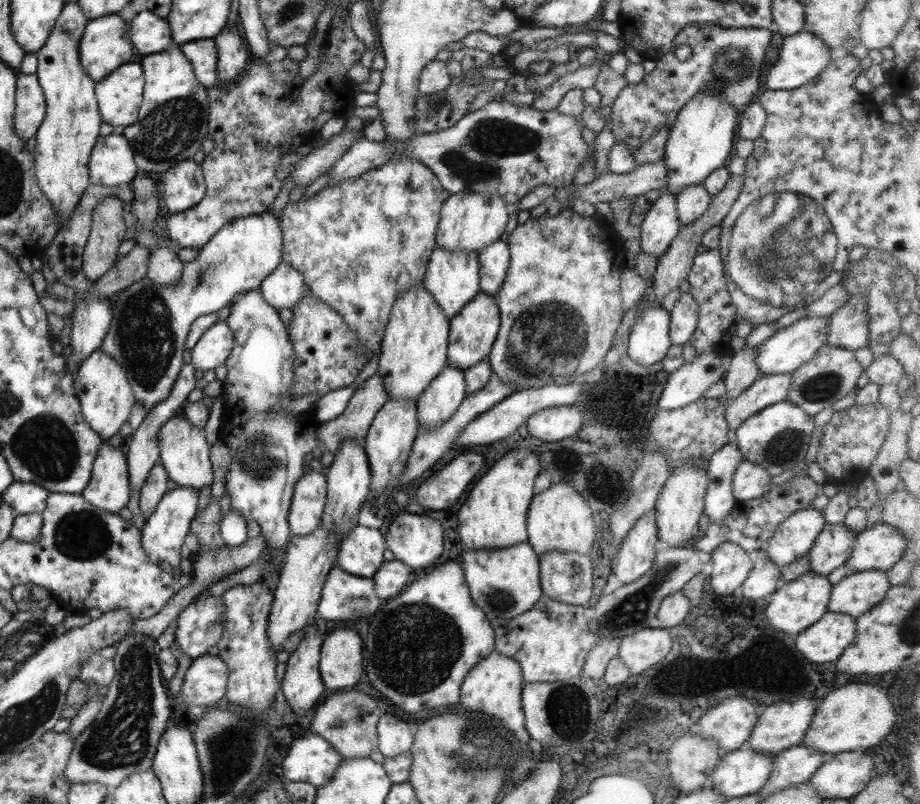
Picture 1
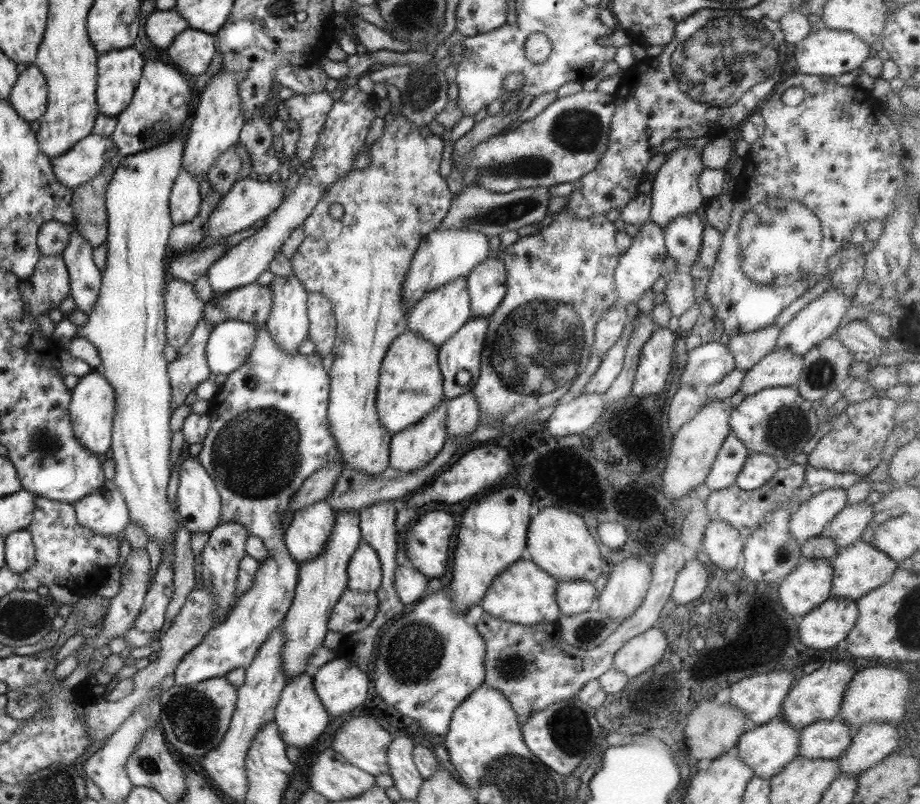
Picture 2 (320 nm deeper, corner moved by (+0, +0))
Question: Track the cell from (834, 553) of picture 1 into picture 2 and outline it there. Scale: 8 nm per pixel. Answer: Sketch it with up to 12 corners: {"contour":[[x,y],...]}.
{"contour":[[861,502],[846,504],[823,535],[852,545],[874,515]]}

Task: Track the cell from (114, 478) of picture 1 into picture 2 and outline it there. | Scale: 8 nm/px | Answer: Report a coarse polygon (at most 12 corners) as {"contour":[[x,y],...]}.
{"contour":[[112,480],[72,503],[77,524],[99,536],[128,525]]}

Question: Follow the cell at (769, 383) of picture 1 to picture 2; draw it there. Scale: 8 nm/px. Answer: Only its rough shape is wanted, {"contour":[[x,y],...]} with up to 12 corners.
{"contour":[[773,349],[745,371],[745,397],[767,387],[794,386],[802,356]]}

